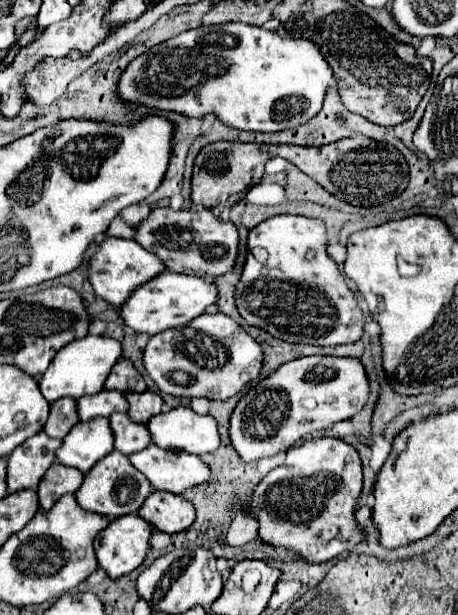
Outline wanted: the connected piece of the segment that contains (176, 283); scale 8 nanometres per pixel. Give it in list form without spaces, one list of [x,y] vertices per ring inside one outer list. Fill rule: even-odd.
[[[163,272],[155,278],[155,282],[147,282],[145,286],[139,286],[129,296],[129,300],[121,308],[121,316],[125,318],[125,324],[135,332],[145,332],[153,336],[167,328],[189,324],[193,318],[203,314],[207,306],[215,304],[217,298],[219,298],[219,290],[213,282],[207,282],[197,276],[187,276],[187,274]]]

